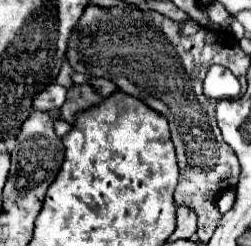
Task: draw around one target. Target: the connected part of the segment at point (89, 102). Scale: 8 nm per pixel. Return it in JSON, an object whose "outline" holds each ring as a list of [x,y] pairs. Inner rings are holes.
{"outline":[[[86,83],[84,85],[72,85],[68,89],[68,97],[66,97],[64,105],[60,107],[60,115],[62,115],[64,121],[74,123],[74,115],[78,111],[88,109],[88,107],[100,103],[100,101],[102,101],[102,97],[90,85],[86,85]]]}

